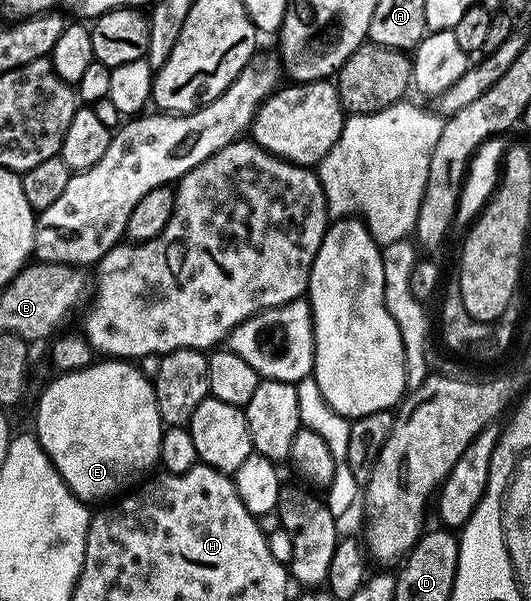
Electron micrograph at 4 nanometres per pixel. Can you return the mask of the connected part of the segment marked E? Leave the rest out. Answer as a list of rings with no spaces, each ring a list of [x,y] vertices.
[[[99,359],[84,369],[59,373],[56,378],[56,381],[51,381],[44,387],[43,394],[39,397],[33,433],[49,455],[61,479],[65,479],[69,491],[73,491],[73,495],[80,501],[92,503],[91,501],[106,502],[134,490],[152,472],[150,469],[159,465],[165,428],[157,411],[157,395],[152,378],[143,374],[138,364],[127,359]]]

